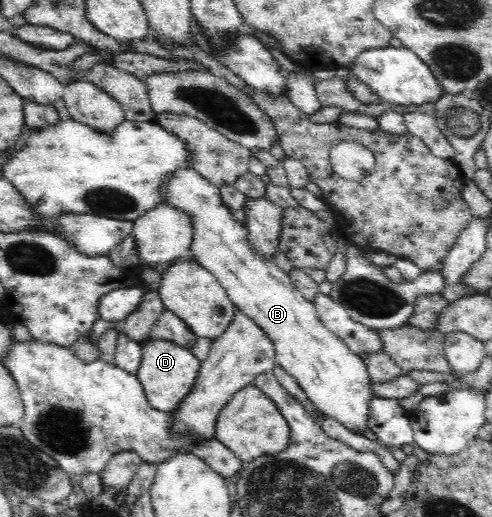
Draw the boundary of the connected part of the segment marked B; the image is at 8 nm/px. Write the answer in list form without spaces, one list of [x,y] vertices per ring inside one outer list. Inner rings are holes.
[[[178,166],[163,179],[161,186],[161,201],[159,205],[167,205],[176,211],[181,211],[189,217],[192,224],[193,238],[189,247],[190,256],[218,279],[230,301],[246,317],[250,318],[264,335],[273,343],[275,362],[284,368],[304,390],[304,393],[314,402],[314,405],[328,417],[338,420],[352,431],[367,428],[367,413],[369,399],[374,398],[371,392],[371,379],[362,358],[332,333],[320,319],[318,310],[312,300],[306,299],[289,275],[273,260],[272,257],[258,252],[250,242],[250,230],[245,224],[234,218],[234,213],[228,204],[222,200],[220,187],[202,176],[192,166]]]

